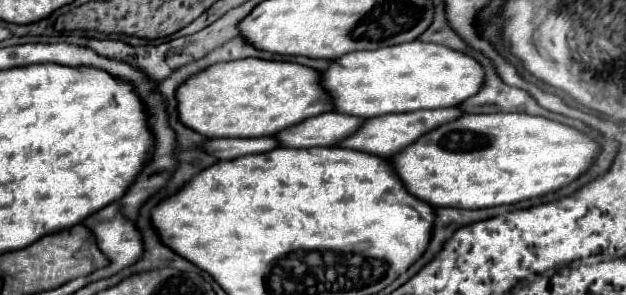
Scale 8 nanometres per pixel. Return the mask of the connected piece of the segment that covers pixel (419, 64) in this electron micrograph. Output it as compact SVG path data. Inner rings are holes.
M401 43L377 51L353 51L321 71L323 91L335 113L407 113L453 107L481 89L481 65L463 53L435 43Z

